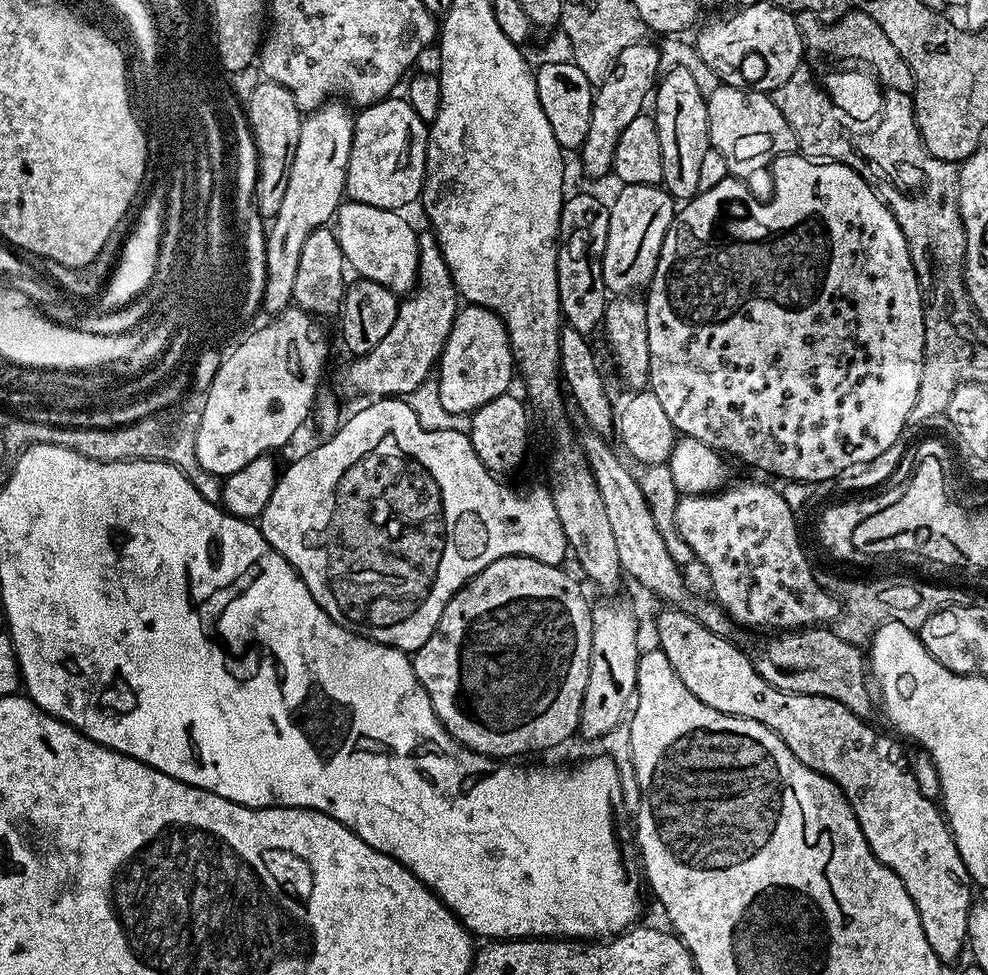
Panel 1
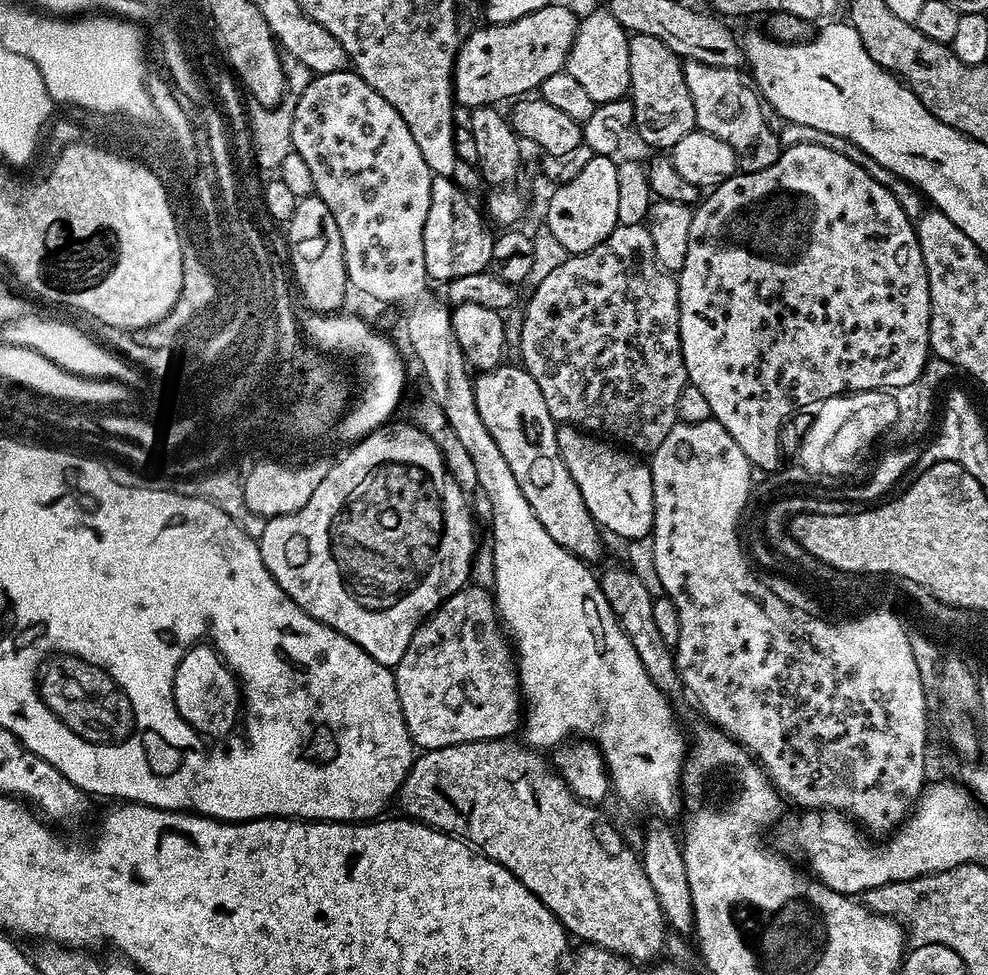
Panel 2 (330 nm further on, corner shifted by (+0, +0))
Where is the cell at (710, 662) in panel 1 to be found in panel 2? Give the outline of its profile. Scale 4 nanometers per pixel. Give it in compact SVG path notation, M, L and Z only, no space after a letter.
M501 363L499 368L489 372L481 372L475 377L472 389L474 390L474 402L478 402L478 415L486 425L486 430L490 430L490 438L498 442L498 450L502 450L502 455L506 458L506 463L510 465L510 471L514 473L514 478L518 486L522 489L522 494L526 497L526 502L530 502L530 510L534 510L534 518L542 522L546 534L558 542L566 550L570 550L580 560L593 562L604 552L604 544L600 541L602 537L601 529L593 520L590 510L586 510L586 502L582 498L582 490L578 490L578 482L570 474L562 454L558 450L558 434L556 429L558 423L550 416L549 408L546 407L545 399L530 376L527 370L519 363Z

